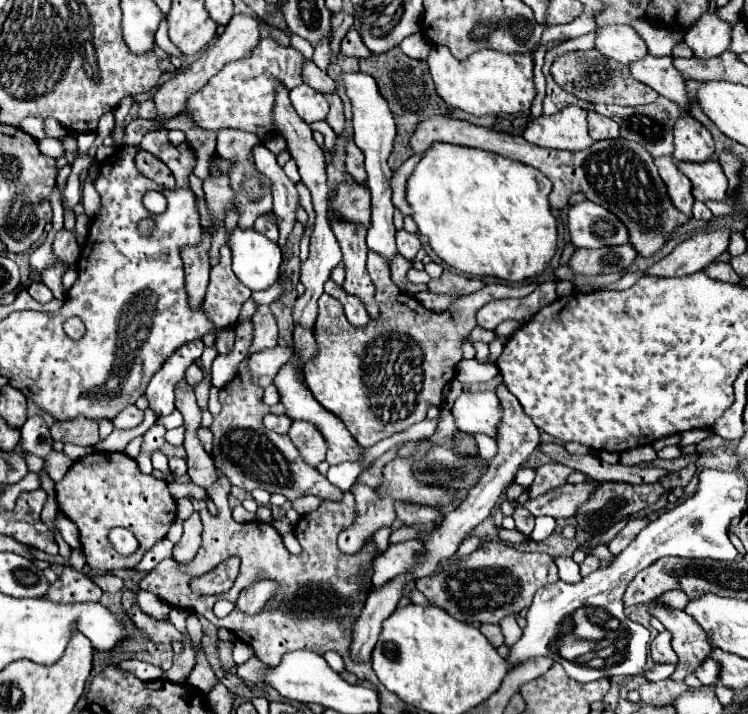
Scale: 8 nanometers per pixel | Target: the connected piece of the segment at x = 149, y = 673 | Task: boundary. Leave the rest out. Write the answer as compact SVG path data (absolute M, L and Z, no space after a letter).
M122 661L120 669L128 669L132 675L136 675L142 681L154 681L164 675L164 671L160 667L144 663L144 661Z

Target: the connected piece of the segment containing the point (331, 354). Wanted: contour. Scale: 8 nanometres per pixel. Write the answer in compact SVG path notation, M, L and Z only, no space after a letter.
M368 257L368 273L376 285L380 285L380 317L370 321L366 327L352 327L344 315L342 305L330 297L322 295L318 301L318 319L314 325L314 335L318 341L318 355L306 365L306 381L314 399L342 419L350 435L360 443L360 447L372 447L378 441L408 429L410 425L426 419L428 405L442 403L442 389L454 379L458 361L462 359L462 343L468 339L470 331L476 327L476 311L494 299L524 297L534 291L534 283L524 283L518 287L510 285L484 285L484 289L472 295L460 295L442 313L428 311L414 297L402 297L402 291L390 279L390 267L382 257Z

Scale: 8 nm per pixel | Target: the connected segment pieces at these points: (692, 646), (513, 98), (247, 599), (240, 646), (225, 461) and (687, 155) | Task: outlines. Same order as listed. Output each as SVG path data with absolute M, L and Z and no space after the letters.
M648 603L646 607L672 633L672 647L678 655L678 667L672 673L672 679L684 681L684 677L694 673L694 667L706 661L712 653L704 629L686 611L678 611L654 603Z
M434 45L428 57L428 67L438 97L442 97L446 105L452 105L454 109L462 109L476 117L526 113L530 111L532 101L536 97L532 75L532 53L506 55L492 49L482 49L470 55L466 61L458 61L446 47Z
M266 579L266 581L258 581L258 583L254 583L252 587L248 587L246 591L242 591L236 604L224 601L221 609L220 599L215 603L213 611L219 618L224 617L222 610L223 612L229 613L229 610L234 607L238 607L241 611L244 611L244 613L256 615L256 613L266 605L266 601L276 595L276 589L278 589L278 585L276 585L274 581L268 581L268 579Z
M237 640L234 643L232 655L236 665L241 665L254 655L254 651L247 643Z
M244 359L238 365L238 375L224 389L220 389L222 413L214 417L214 423L210 427L210 431L214 433L216 467L226 473L232 485L242 487L244 491L262 487L270 493L284 495L288 501L304 495L316 495L324 501L342 501L344 493L334 487L324 475L320 475L316 467L310 467L302 461L288 435L266 431L266 427L262 425L262 417L270 411L270 407L262 401L262 395L264 389L252 381L248 361Z
M682 115L674 125L674 153L672 157L676 161L688 161L688 163L702 163L710 161L714 155L714 139L708 129L702 127L700 121L696 121L690 115Z

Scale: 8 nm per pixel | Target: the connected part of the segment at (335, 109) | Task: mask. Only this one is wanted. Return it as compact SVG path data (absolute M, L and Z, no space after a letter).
M338 93L326 95L326 99L330 101L330 113L326 117L326 123L334 129L334 133L340 137L344 133L344 113L342 113L342 99L338 97Z

